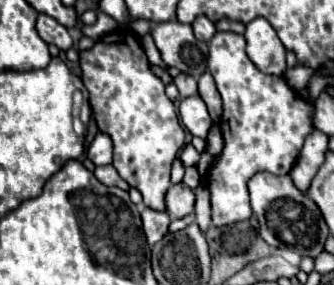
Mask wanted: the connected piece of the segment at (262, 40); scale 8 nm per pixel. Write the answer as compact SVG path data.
M256 17L246 25L246 51L254 65L262 73L272 73L272 75L284 75L286 71L286 47L278 39L274 27L264 19Z

